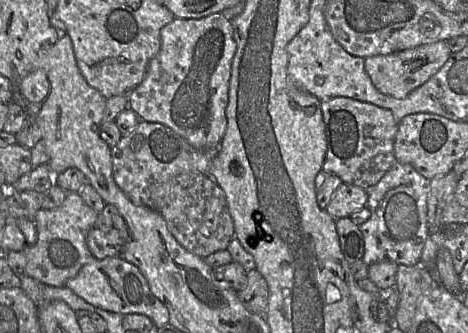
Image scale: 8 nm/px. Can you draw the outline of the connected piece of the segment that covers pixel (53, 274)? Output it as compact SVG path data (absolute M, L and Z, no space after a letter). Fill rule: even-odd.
M67 192L63 203L54 209L39 209L34 218L37 240L22 251L27 259L24 275L45 285L64 287L85 264L94 259L88 249L86 237L88 232L96 227L98 215L98 212L82 200L78 192Z

